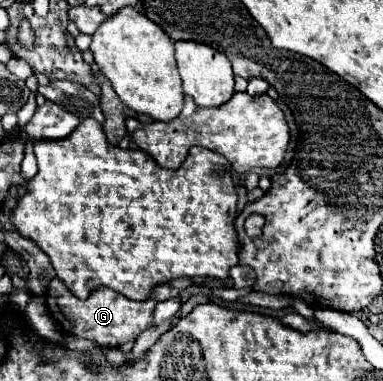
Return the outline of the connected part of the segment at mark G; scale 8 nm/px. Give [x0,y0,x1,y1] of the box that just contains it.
[46,278,176,348]

